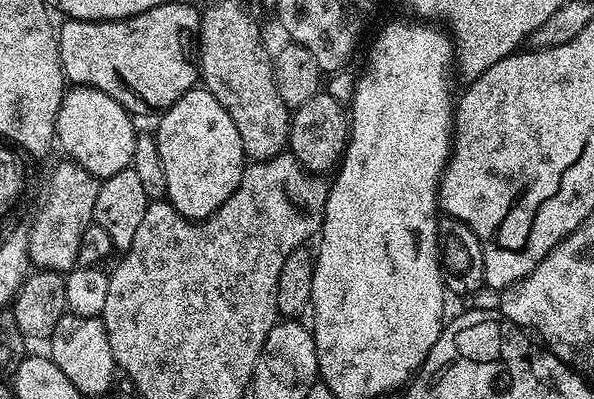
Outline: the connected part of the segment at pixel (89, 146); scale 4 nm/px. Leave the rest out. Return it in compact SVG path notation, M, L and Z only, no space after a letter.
M73 86L65 90L64 100L56 114L55 142L68 154L65 156L71 162L103 181L132 166L138 136L132 119L133 116L118 105L114 97L106 97L106 93L93 87Z

